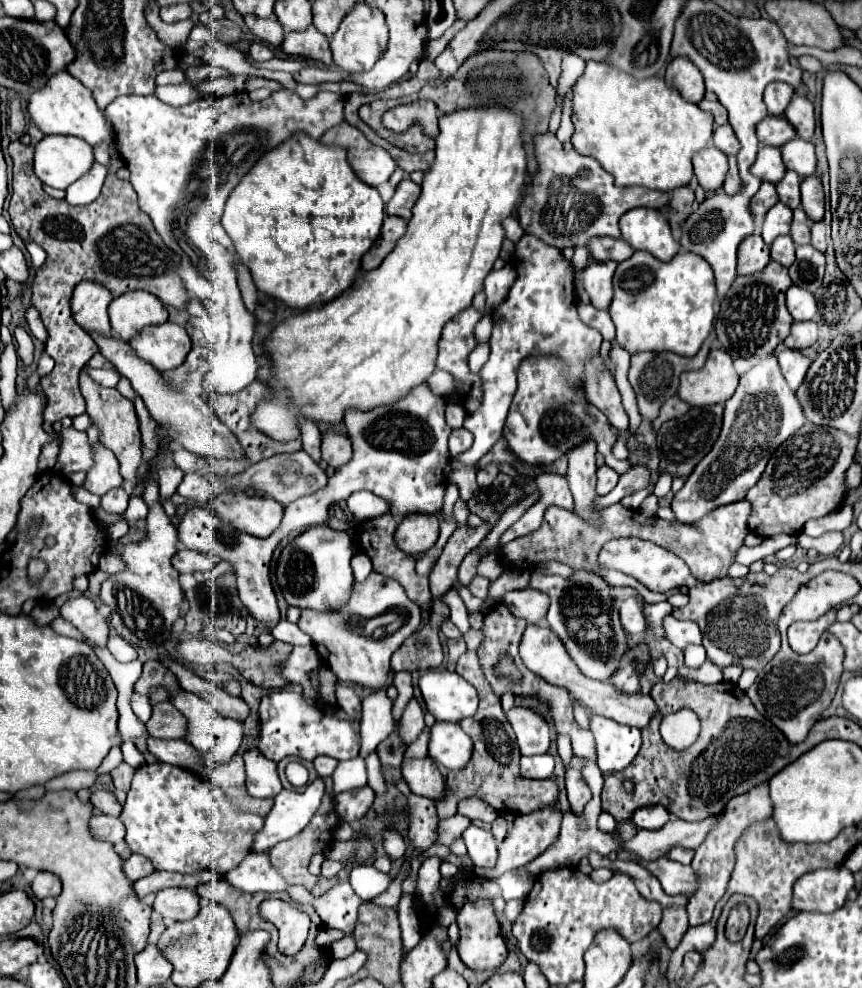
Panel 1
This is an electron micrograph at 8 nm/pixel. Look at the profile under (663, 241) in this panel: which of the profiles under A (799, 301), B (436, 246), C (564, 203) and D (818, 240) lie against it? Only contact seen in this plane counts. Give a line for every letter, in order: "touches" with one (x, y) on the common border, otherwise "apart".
A: apart
B: apart
C: touches (630, 210)
D: apart

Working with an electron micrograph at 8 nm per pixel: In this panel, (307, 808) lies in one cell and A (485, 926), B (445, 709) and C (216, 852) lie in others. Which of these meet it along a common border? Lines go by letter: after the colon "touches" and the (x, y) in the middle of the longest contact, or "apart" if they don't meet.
A: apart
B: apart
C: touches (257, 834)

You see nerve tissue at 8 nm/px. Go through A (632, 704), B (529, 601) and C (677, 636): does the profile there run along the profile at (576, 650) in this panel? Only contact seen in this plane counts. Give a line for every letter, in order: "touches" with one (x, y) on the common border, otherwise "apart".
A: touches (569, 656)
B: touches (547, 598)
C: apart

